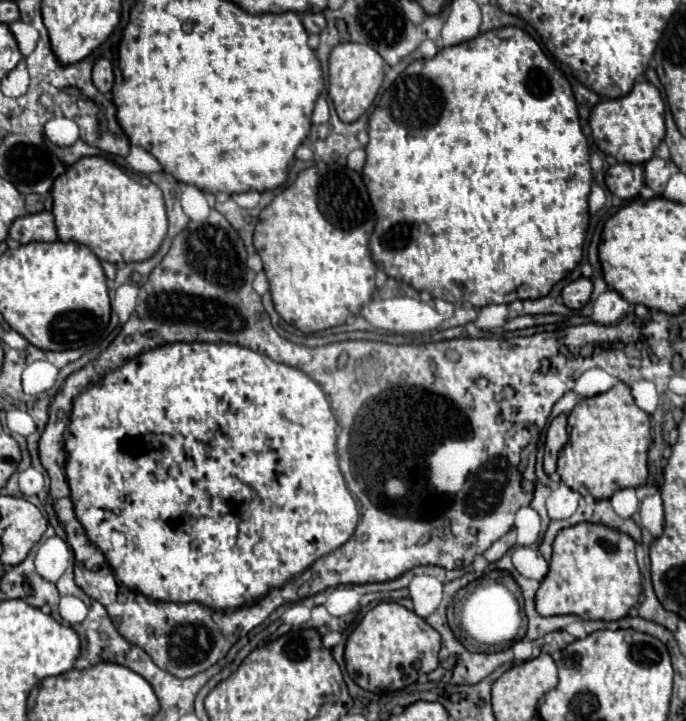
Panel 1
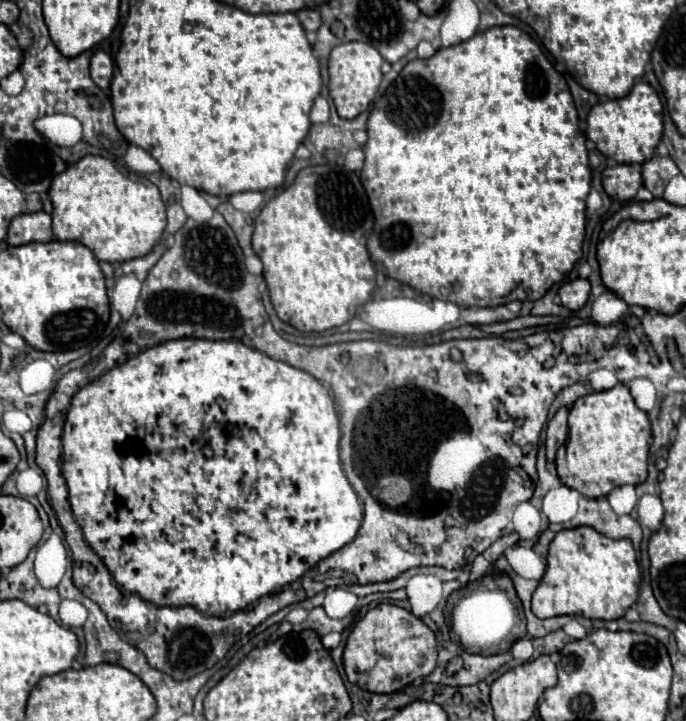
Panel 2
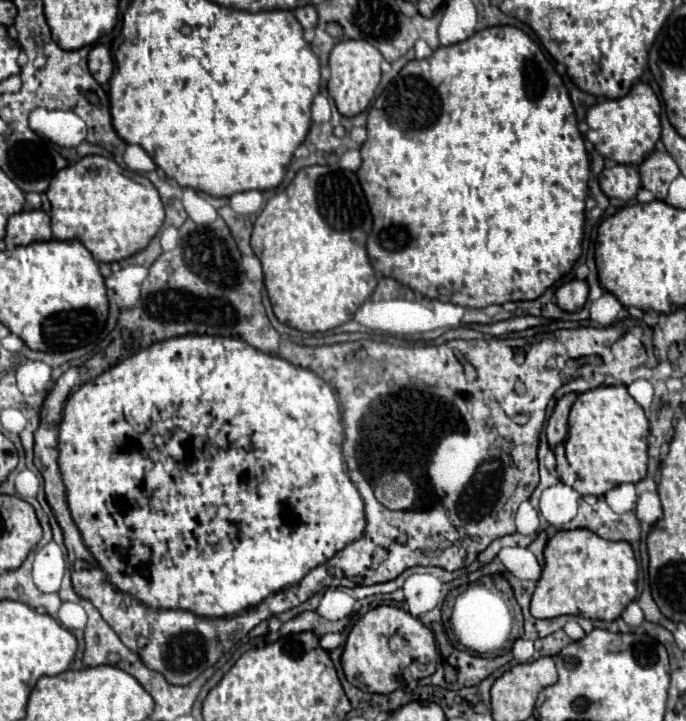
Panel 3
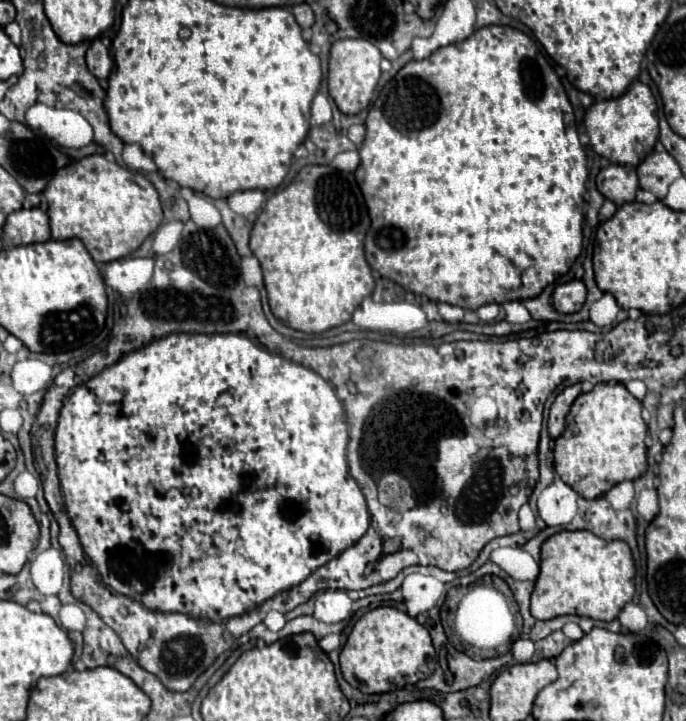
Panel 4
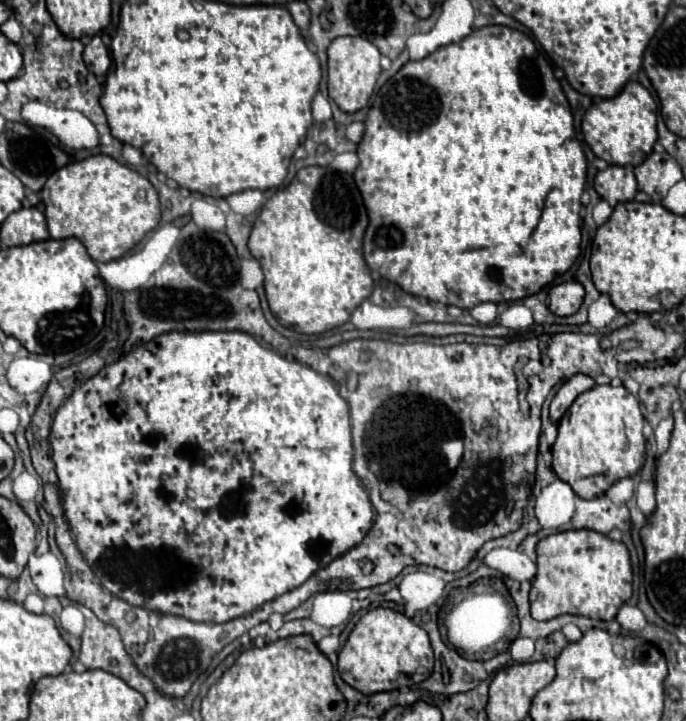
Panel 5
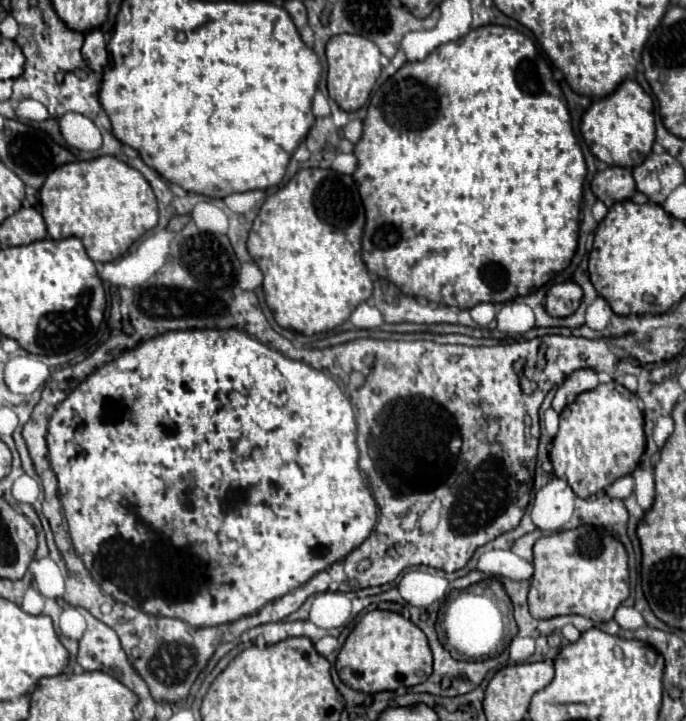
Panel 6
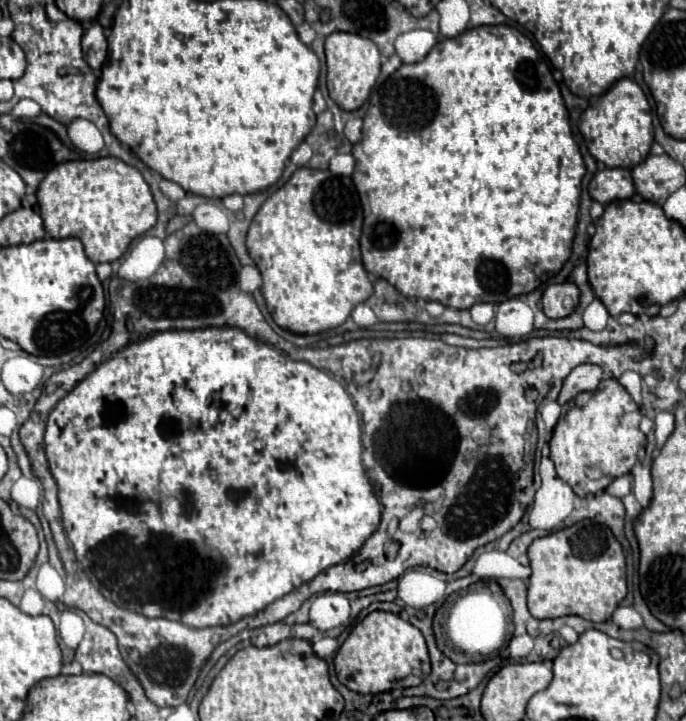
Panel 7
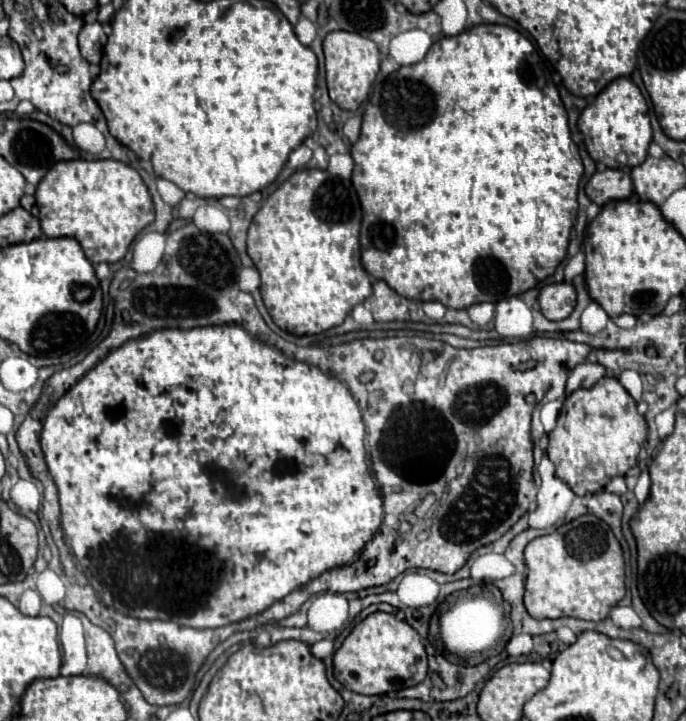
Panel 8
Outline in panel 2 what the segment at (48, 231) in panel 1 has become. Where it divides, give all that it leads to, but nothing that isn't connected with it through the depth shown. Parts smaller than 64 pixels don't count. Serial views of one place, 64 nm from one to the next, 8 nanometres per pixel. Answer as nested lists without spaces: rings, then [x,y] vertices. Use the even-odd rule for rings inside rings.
[[[46,212],[18,214],[12,218],[8,226],[6,242],[10,246],[20,246],[30,242],[50,242],[50,240],[54,240],[52,218]]]

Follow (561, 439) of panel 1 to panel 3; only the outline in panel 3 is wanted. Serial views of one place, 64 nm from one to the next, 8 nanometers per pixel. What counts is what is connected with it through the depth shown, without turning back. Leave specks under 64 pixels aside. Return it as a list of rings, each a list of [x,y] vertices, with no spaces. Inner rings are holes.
[[[568,392],[568,394],[564,394],[564,396],[556,402],[554,412],[552,412],[552,416],[550,416],[550,420],[548,420],[548,426],[546,426],[546,436],[548,436],[550,448],[554,448],[556,444],[560,444],[560,442],[566,438],[566,434],[568,434],[568,424],[566,424],[566,420],[568,420],[568,412],[570,412],[570,406],[572,406],[572,402],[576,400],[576,396],[578,396],[578,394]]]

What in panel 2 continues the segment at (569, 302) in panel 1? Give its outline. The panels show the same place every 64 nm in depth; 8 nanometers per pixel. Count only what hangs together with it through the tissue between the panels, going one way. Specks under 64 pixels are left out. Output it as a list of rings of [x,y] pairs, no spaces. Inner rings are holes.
[[[576,278],[558,290],[560,302],[568,310],[580,310],[586,304],[588,294],[590,294],[590,284],[588,280],[582,280],[582,278]]]

